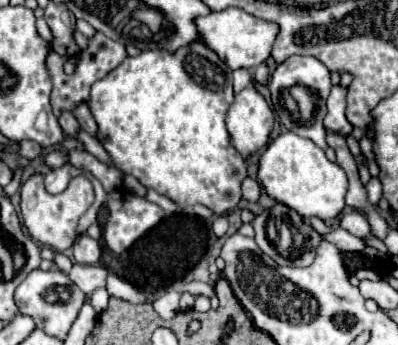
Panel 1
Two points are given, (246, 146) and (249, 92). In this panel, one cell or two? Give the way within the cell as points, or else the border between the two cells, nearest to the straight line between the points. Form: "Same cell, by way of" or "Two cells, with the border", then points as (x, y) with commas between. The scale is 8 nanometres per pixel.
Same cell, by way of (246, 133), (258, 114)

